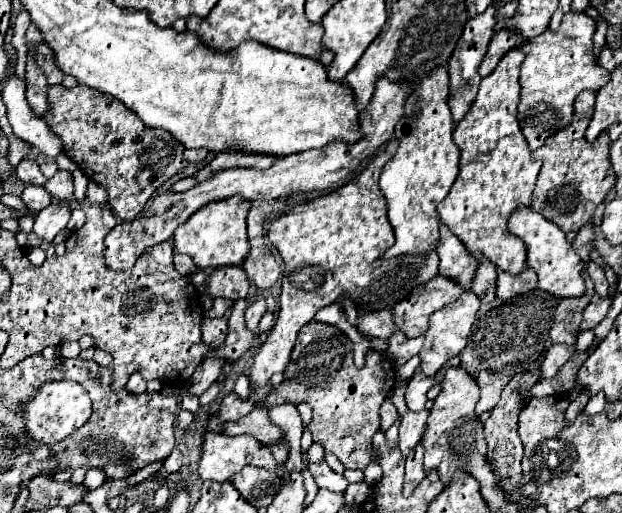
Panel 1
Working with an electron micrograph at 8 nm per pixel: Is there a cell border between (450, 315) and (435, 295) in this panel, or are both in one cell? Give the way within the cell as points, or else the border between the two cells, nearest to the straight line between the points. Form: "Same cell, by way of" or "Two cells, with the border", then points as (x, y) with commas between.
Two cells, with the border (424, 336), (429, 327), (431, 314), (456, 302), (456, 299), (459, 299), (459, 296), (464, 294), (464, 292)

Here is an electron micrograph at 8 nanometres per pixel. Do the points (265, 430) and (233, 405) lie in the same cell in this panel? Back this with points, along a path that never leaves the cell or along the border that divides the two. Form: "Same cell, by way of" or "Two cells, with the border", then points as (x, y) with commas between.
Two cells, with the border (225, 422), (238, 422), (239, 420), (242, 420), (245, 416), (247, 416), (248, 413), (251, 413), (255, 409), (255, 406), (258, 403)

